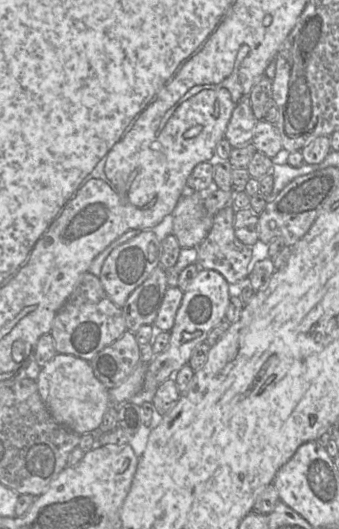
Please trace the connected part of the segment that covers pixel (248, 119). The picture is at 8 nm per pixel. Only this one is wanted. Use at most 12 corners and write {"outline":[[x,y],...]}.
{"outline":[[249,96],[233,110],[225,132],[232,148],[252,144],[257,122]]}

